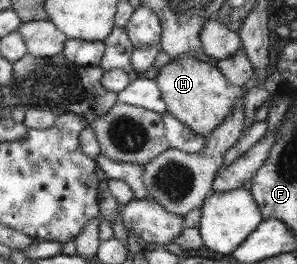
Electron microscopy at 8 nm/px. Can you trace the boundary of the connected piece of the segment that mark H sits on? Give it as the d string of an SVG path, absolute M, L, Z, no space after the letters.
M180 55L168 62L157 75L156 81L167 103L167 111L194 132L208 137L234 110L238 98L246 97L251 84L245 88L233 85L214 61L203 55Z

